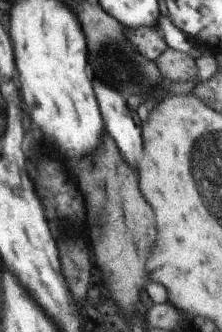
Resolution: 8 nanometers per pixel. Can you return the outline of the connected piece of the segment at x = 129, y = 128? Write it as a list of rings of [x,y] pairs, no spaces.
[[[94,79],[94,85],[98,85],[98,101],[102,101],[102,117],[106,117],[106,133],[114,141],[118,141],[118,149],[122,149],[122,157],[130,161],[130,165],[136,163],[138,155],[142,153],[140,143],[140,119],[134,111],[126,107],[126,101],[118,91],[104,85],[102,81]]]

